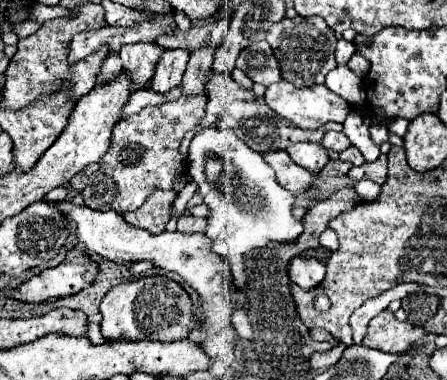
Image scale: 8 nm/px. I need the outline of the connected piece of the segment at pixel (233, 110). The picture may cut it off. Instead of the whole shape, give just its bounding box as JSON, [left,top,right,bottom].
[216,102,343,152]

